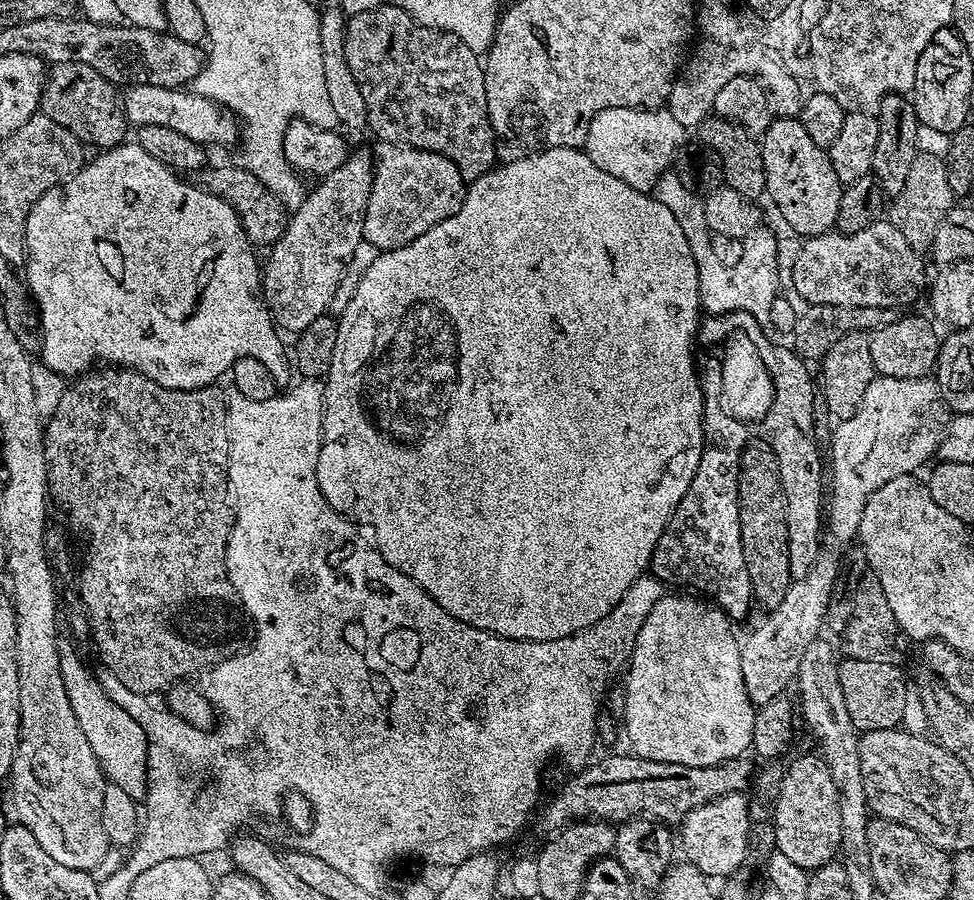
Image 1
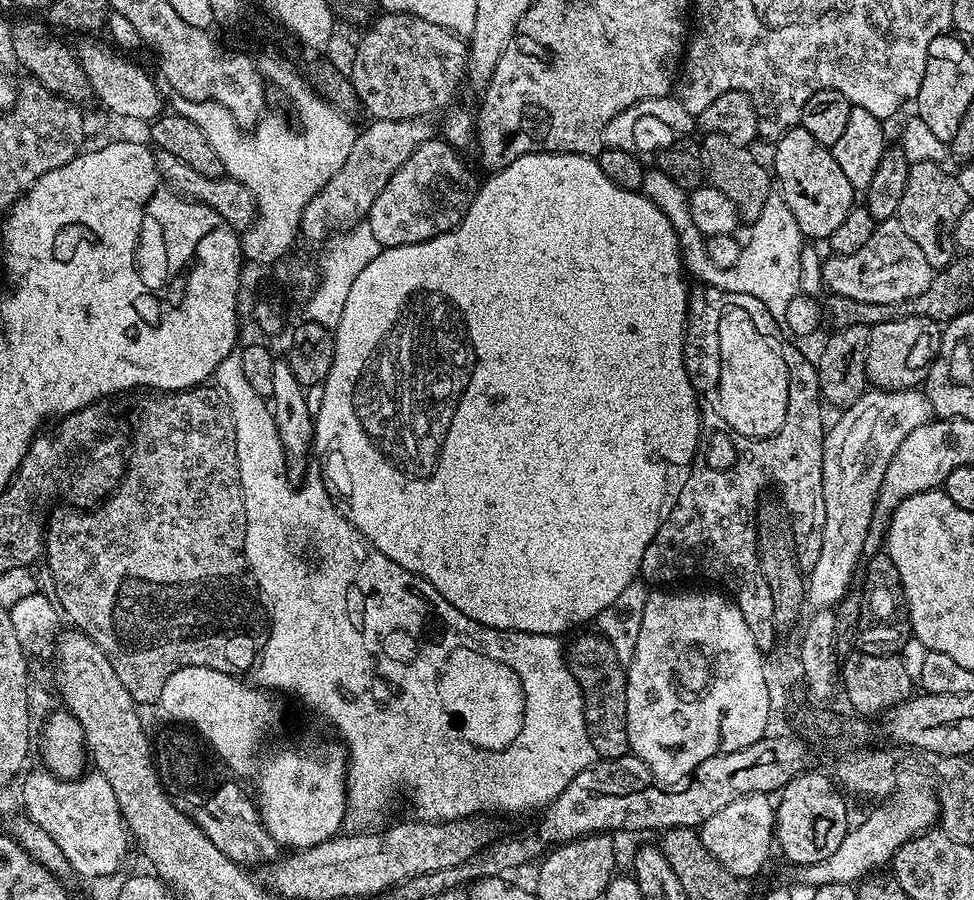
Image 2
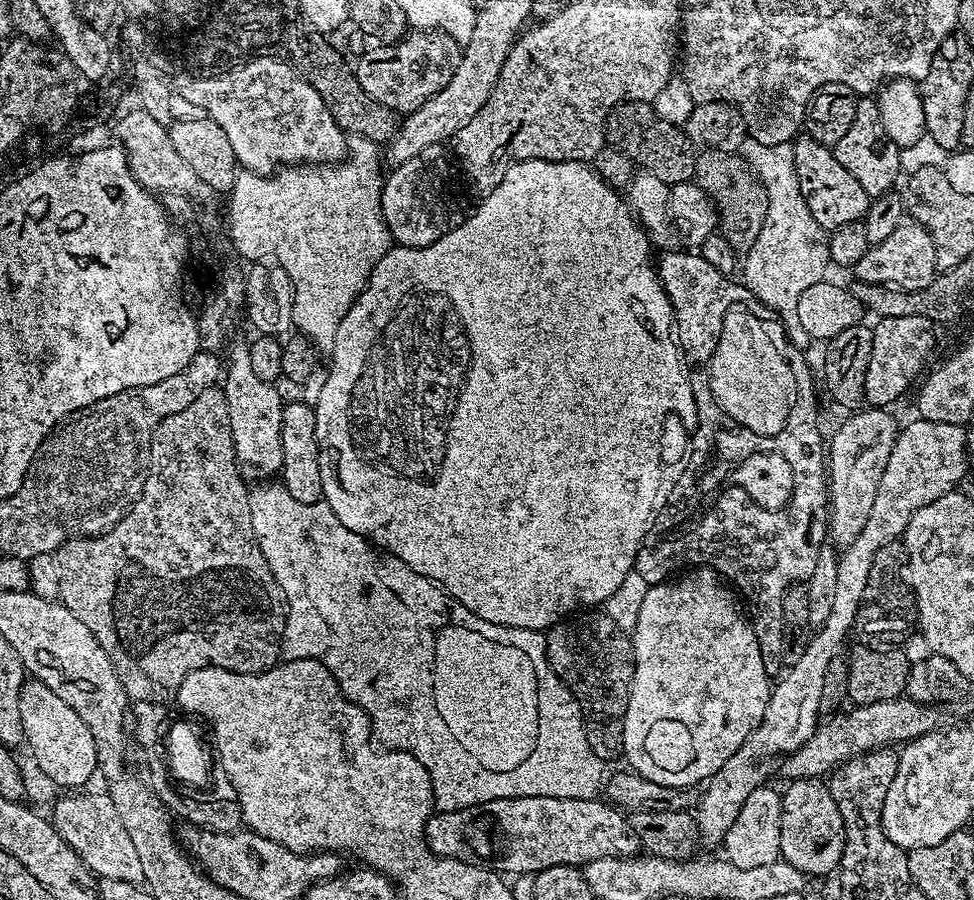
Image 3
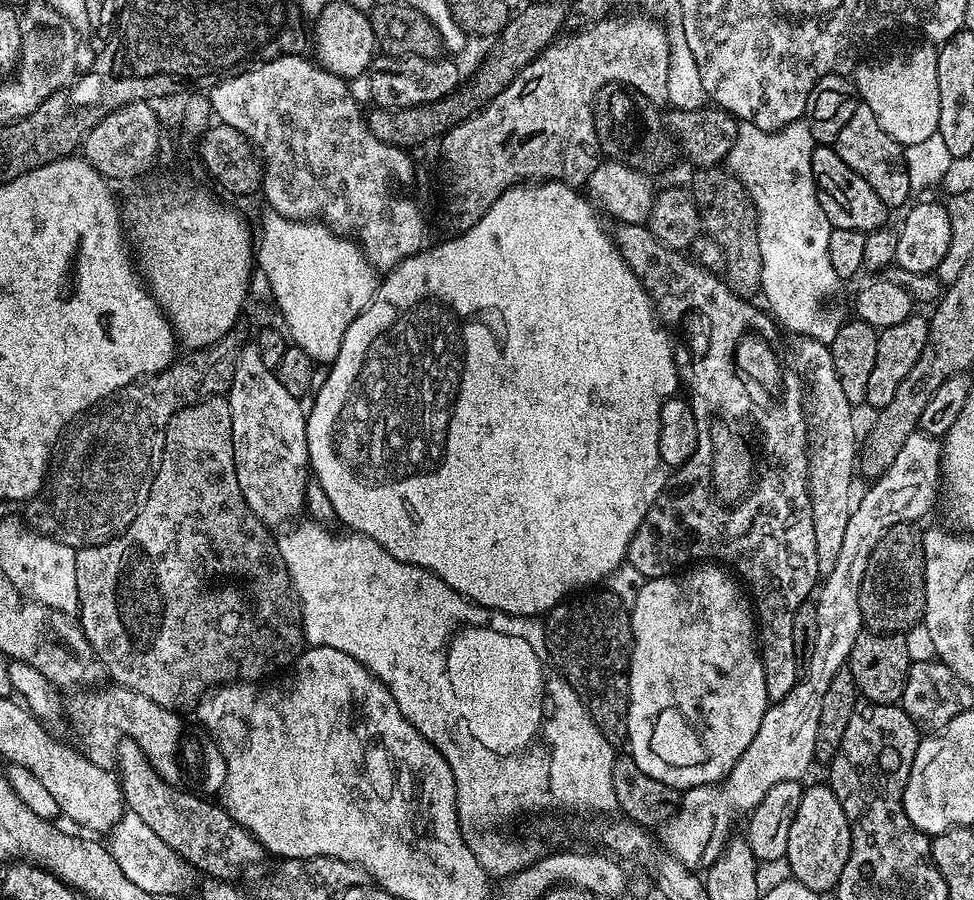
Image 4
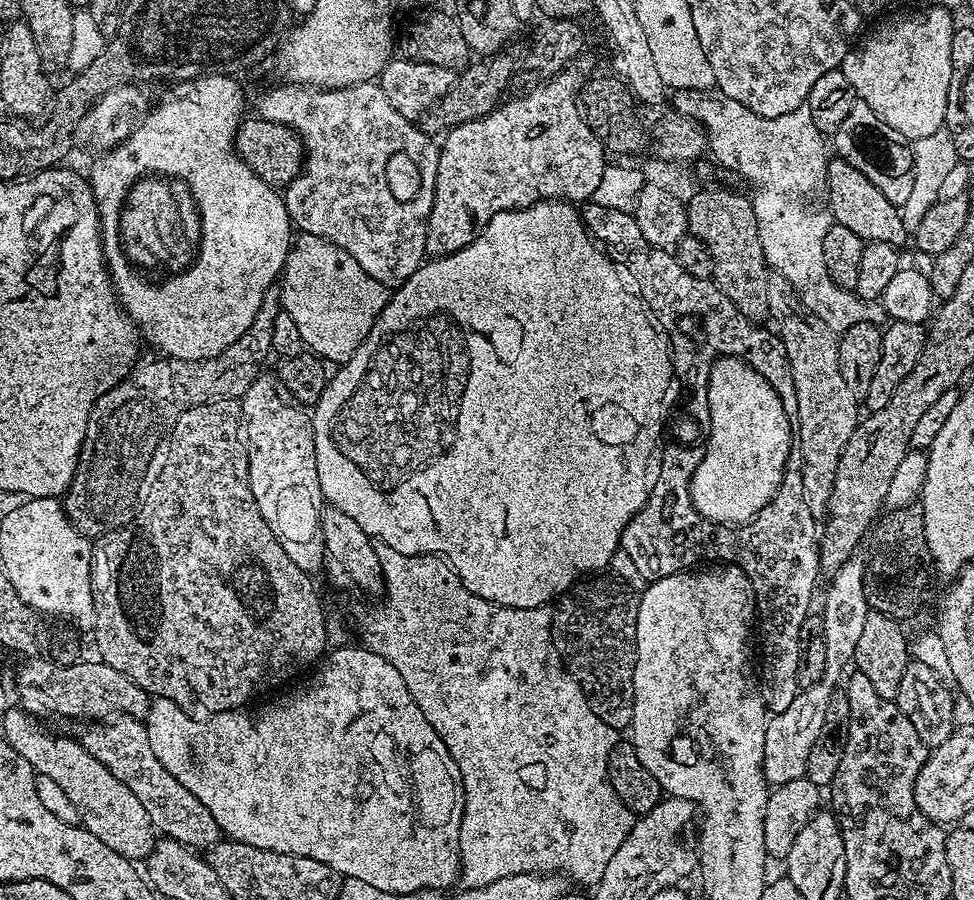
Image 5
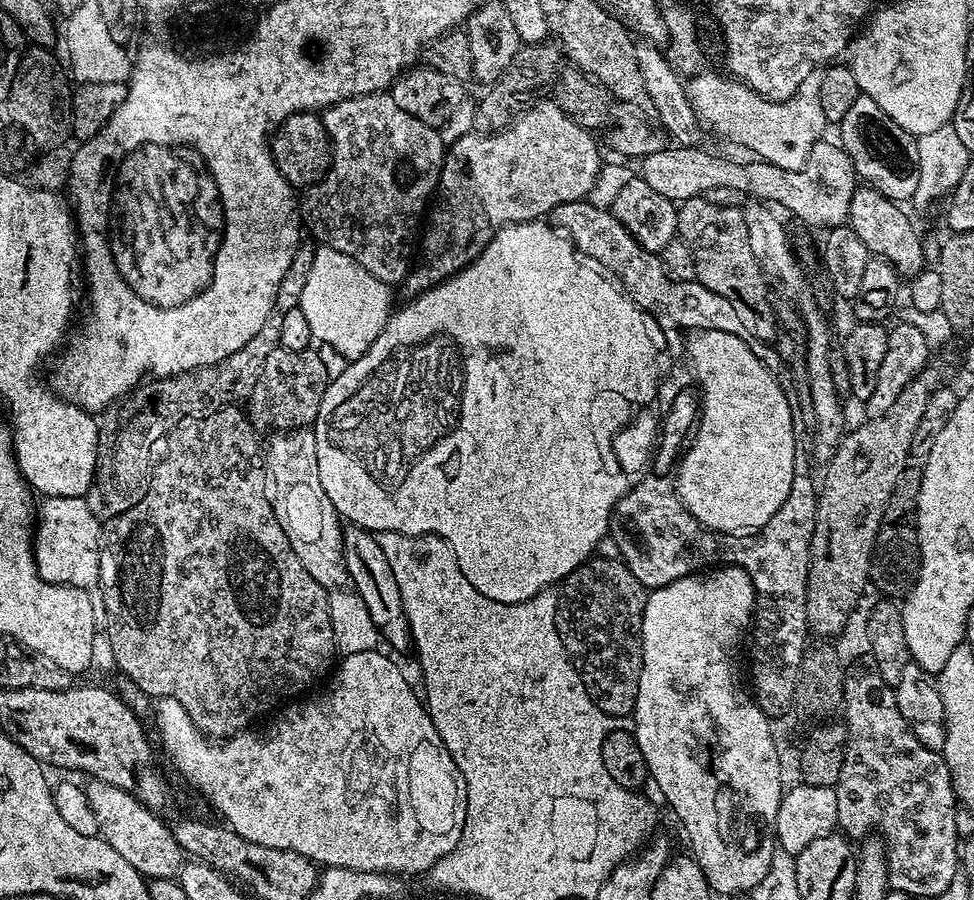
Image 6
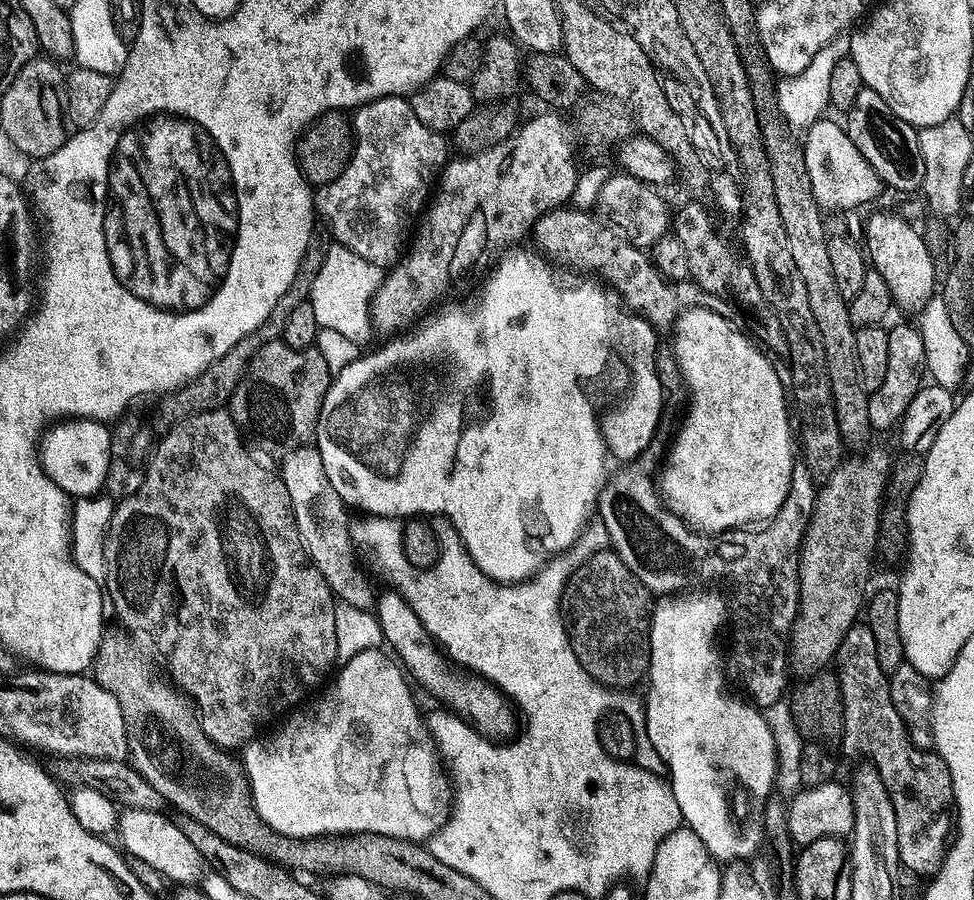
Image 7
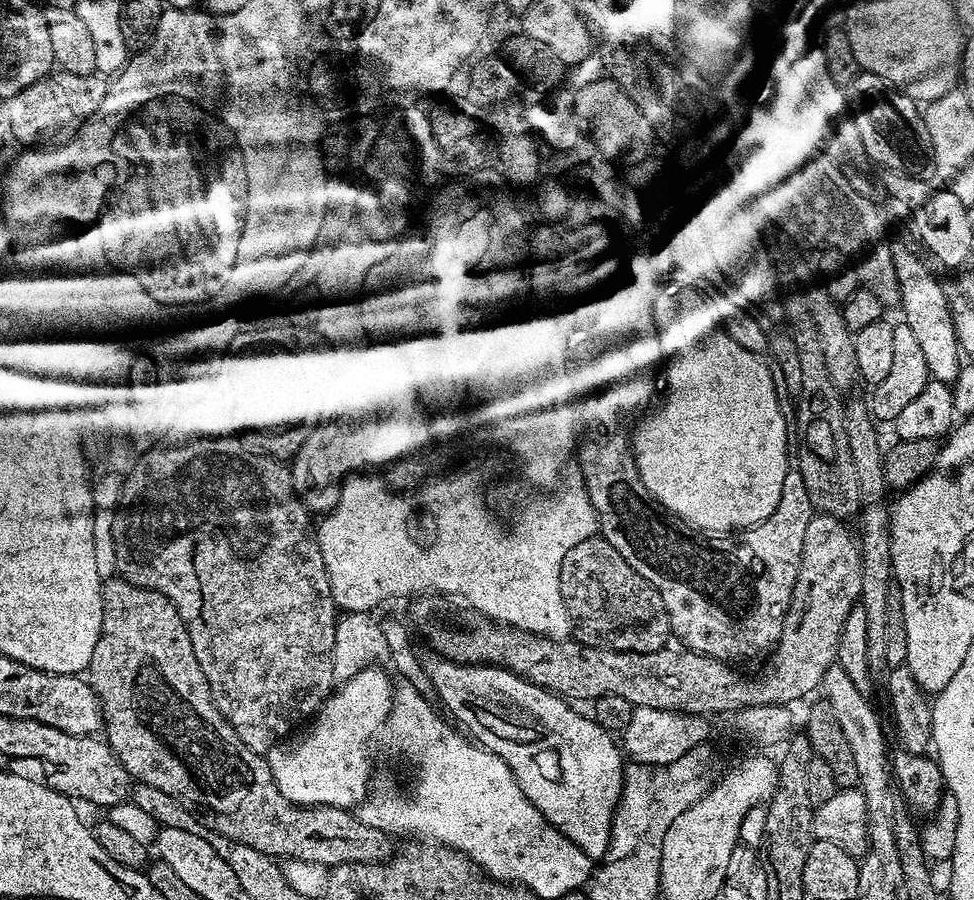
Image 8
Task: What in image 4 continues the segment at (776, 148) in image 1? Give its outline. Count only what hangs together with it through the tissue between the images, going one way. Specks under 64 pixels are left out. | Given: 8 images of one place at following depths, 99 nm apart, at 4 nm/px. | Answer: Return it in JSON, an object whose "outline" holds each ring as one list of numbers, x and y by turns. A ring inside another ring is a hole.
{"outline":[[818,146,812,155,812,169,816,179,816,193,822,202,822,210,826,210,826,218,832,223,833,228,845,228,846,230,858,230,865,234,885,227,889,223,890,210,874,194,874,186,862,178,836,153,835,147]]}

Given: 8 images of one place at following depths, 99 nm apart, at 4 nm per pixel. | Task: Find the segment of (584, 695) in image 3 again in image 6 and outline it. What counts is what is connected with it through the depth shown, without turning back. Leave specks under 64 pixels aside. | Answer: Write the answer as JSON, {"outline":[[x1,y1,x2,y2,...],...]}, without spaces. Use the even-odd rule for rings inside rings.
{"outline":[[589,558,575,568,559,585,556,606,556,629,564,643,564,649,580,671,582,682,592,701,604,713,613,718,631,717,634,712,638,682,642,670,642,618,648,601,648,592,638,578,628,569,627,564,619,558,613,560,596,560]]}

